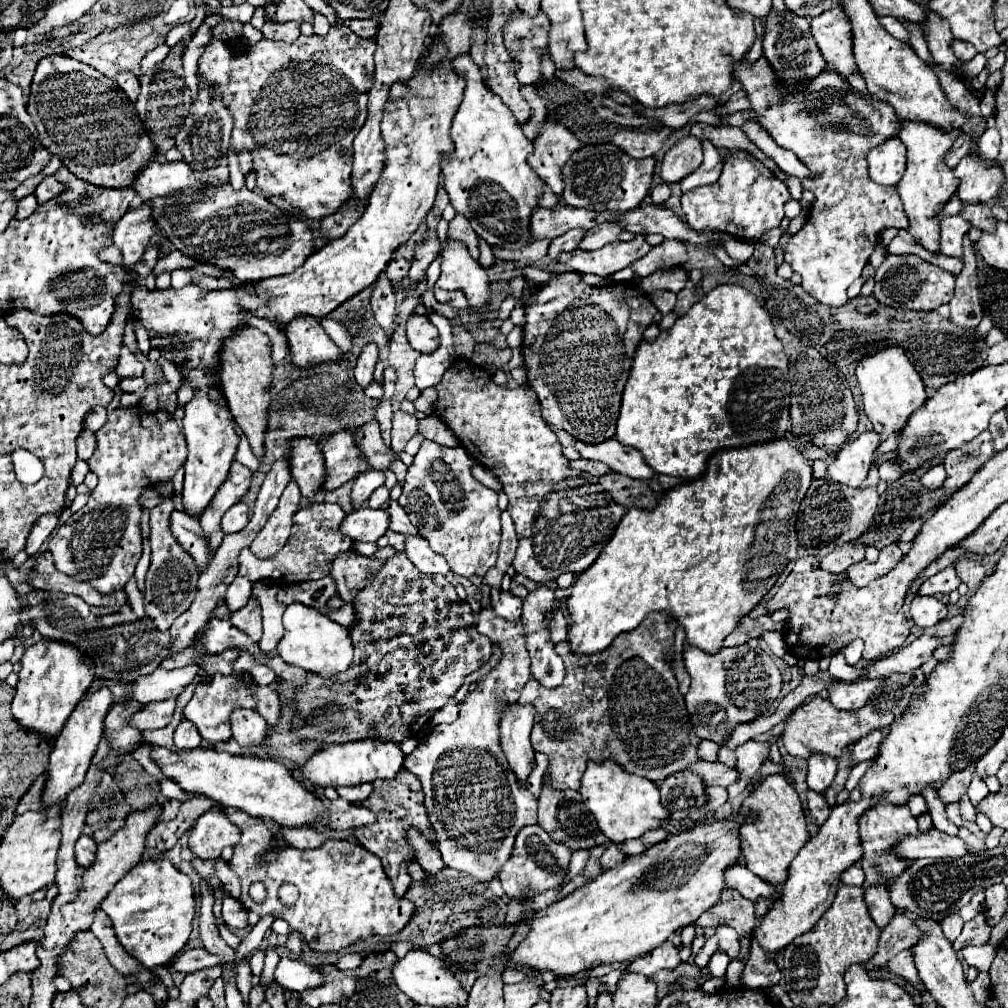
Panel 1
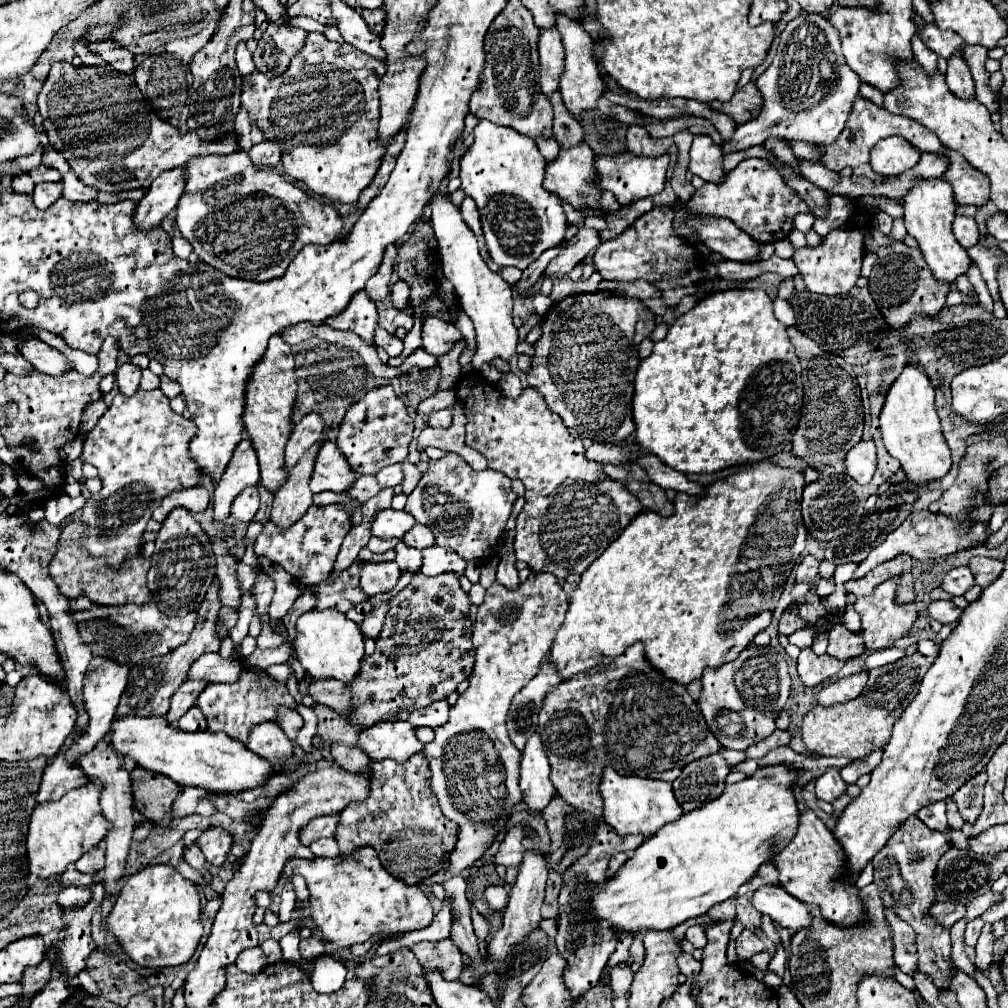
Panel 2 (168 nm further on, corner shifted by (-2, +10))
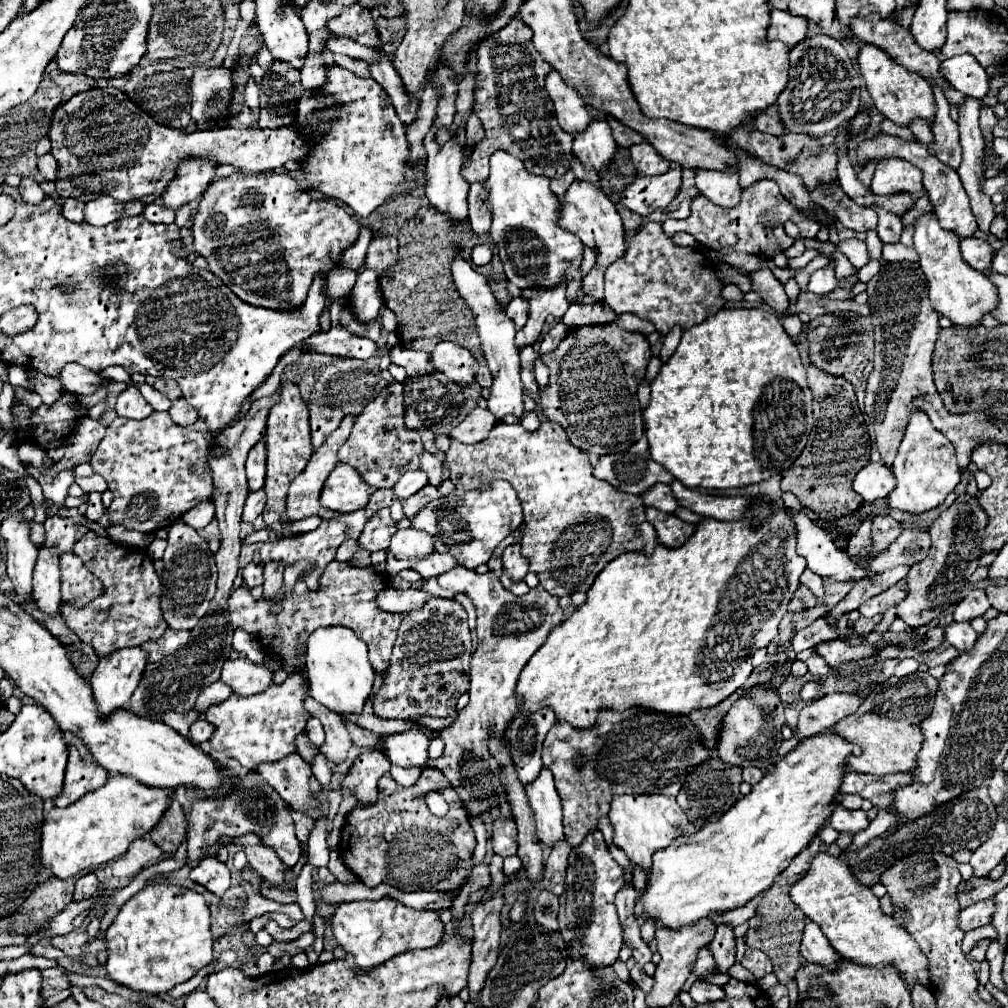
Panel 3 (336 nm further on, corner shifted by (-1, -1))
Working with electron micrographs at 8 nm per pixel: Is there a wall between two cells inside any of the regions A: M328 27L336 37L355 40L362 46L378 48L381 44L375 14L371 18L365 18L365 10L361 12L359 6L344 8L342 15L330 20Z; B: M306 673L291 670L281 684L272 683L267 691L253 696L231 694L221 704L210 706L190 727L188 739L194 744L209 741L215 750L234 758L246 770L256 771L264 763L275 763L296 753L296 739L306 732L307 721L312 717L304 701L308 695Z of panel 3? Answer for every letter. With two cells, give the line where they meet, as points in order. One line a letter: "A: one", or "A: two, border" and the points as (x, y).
A: one
B: two, border (202, 717), (213, 729), (208, 740)

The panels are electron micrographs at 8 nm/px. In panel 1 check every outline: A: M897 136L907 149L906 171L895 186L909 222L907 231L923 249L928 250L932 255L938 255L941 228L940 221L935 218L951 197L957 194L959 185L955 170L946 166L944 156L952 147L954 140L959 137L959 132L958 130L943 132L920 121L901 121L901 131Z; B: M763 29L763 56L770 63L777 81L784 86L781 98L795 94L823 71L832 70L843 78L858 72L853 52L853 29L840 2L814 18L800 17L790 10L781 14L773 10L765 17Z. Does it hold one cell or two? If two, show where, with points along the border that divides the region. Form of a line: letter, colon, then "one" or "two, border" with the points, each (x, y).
A: one
B: two, border (811, 18), (810, 33), (829, 69)

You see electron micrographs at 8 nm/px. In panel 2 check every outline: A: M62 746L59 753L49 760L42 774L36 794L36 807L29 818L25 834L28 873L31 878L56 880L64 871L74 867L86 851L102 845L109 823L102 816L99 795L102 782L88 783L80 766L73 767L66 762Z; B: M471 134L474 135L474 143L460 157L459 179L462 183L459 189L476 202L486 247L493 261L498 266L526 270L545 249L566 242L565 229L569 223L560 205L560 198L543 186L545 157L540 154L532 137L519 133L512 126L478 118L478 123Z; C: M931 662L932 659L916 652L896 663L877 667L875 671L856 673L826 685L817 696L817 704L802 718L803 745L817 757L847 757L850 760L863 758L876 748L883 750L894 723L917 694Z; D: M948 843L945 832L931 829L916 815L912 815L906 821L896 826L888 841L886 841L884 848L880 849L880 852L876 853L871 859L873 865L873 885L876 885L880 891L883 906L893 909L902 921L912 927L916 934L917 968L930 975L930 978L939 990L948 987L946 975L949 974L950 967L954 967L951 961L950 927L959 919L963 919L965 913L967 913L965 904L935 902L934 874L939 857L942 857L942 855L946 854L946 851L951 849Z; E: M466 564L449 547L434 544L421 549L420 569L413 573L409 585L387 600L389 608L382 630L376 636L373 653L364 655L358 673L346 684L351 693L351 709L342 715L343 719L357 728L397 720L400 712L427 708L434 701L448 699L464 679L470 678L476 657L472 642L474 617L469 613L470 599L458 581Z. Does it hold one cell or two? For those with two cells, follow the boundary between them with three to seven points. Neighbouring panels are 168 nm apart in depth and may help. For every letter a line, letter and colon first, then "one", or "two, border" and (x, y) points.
A: two, border (87, 783), (68, 790), (56, 800), (37, 804)
B: one
C: two, border (869, 671), (866, 684), (858, 696), (844, 702), (835, 702), (829, 705), (817, 704)
D: two, border (935, 903), (928, 908), (928, 914), (948, 930)
E: two, border (419, 569), (428, 575), (447, 570), (460, 573)

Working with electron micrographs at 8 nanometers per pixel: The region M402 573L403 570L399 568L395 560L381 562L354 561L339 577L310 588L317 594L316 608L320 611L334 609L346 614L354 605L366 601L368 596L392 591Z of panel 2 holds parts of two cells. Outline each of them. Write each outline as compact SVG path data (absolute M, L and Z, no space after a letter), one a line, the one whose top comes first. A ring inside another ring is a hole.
M395 560L358 562L359 587L367 596L392 591L403 573Z
M354 561L339 577L310 587L317 594L317 605L320 611L338 610L342 614L354 605L366 601L368 596L359 587L359 562Z

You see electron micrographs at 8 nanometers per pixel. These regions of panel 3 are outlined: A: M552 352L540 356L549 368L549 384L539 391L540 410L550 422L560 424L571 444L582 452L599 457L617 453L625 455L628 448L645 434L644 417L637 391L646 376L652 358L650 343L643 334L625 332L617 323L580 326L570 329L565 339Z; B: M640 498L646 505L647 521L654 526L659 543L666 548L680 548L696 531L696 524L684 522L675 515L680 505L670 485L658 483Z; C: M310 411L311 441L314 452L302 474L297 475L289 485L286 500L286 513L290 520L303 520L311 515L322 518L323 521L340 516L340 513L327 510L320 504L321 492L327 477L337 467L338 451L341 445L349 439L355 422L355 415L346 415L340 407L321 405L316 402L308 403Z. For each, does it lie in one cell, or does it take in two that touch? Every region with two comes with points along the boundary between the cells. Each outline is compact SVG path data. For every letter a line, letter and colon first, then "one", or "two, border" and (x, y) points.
A: one
B: two, border (646, 507), (652, 506), (664, 512), (674, 513)
C: two, border (346, 415), (340, 424), (314, 449)

